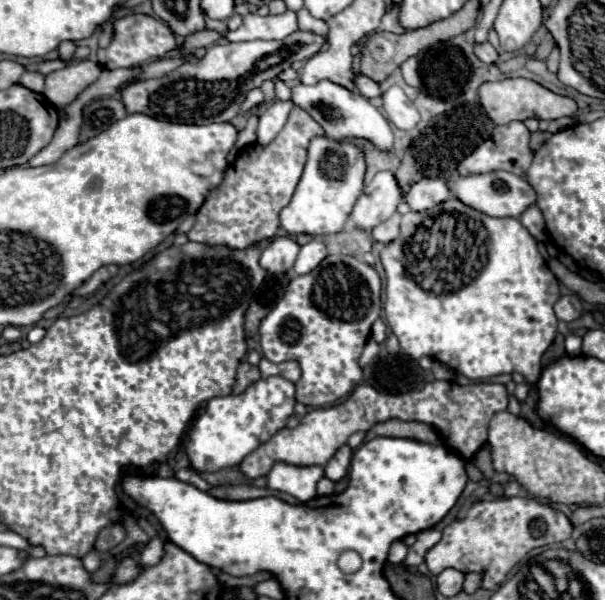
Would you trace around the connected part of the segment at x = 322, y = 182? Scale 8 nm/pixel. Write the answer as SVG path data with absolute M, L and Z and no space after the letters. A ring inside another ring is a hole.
M325 136L313 138L307 152L307 164L291 202L281 210L281 226L289 236L311 234L325 236L343 230L349 212L363 192L365 160L361 150L347 142L335 142Z

